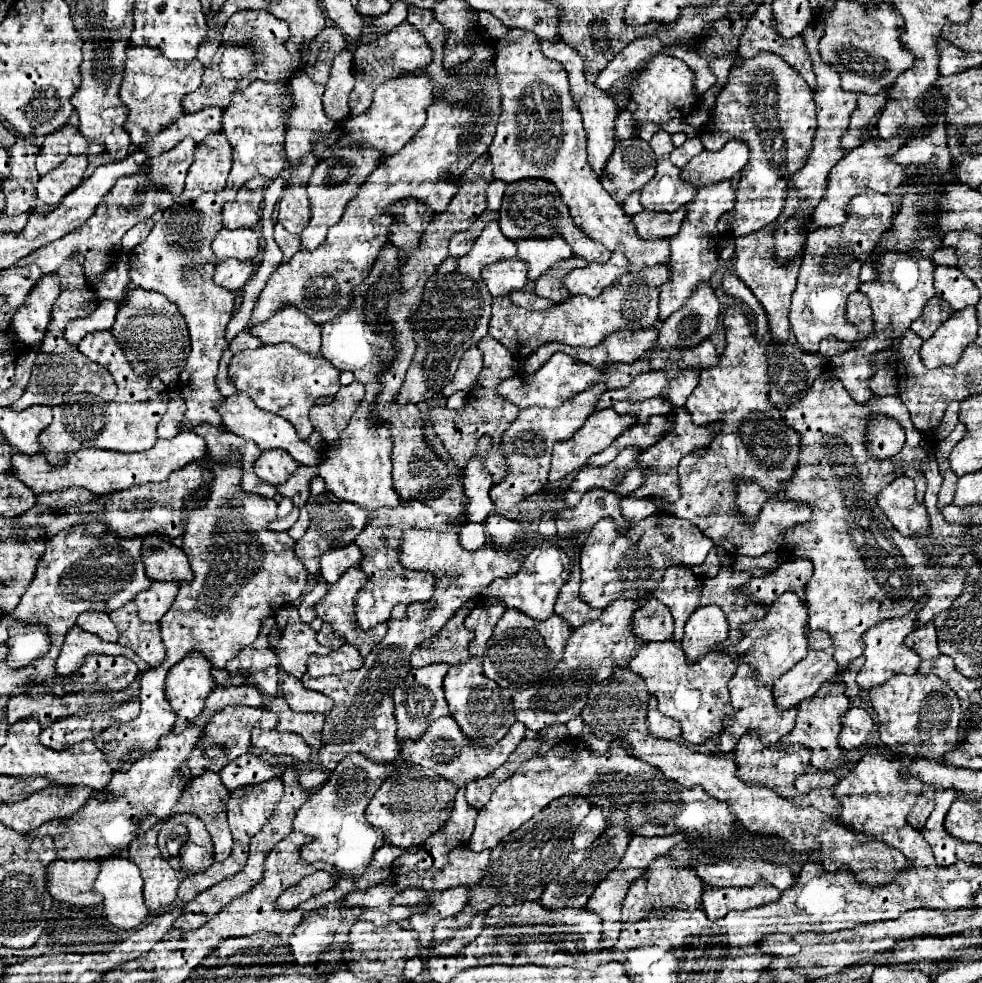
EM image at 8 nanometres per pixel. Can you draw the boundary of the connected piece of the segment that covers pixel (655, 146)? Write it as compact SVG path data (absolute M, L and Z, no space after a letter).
M658 131L658 133L652 137L650 147L652 147L652 151L672 151L672 149L674 149L672 139L670 139L670 135L668 135L666 131Z

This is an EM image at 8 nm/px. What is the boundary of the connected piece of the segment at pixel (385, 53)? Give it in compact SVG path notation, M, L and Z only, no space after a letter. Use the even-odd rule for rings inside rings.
M404 21L402 25L398 25L396 29L392 29L392 33L386 33L384 37L378 39L380 49L368 49L368 43L362 43L354 49L354 61L352 61L352 73L356 79L356 85L350 93L348 99L348 107L350 107L350 115L358 115L368 111L368 107L372 105L372 97L374 97L374 89L380 83L386 83L392 77L400 77L406 73L412 73L416 69L424 69L430 65L432 61L432 49L426 43L426 39L422 37L422 33L412 27L408 21Z

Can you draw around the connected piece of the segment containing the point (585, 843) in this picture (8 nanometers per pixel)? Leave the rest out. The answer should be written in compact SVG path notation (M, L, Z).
M592 807L590 813L584 817L584 821L578 825L574 837L572 837L572 843L574 843L574 849L586 849L590 847L596 837L600 837L606 829L606 817L604 817L604 811L598 809L598 807Z

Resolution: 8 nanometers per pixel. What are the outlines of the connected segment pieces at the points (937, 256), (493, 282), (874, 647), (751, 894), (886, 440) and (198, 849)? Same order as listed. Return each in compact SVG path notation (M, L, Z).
M938 247L930 259L934 261L934 265L958 267L958 255L956 255L956 249L952 249L952 247Z
M518 257L490 263L482 269L482 281L488 285L492 297L504 297L516 289L524 289L528 265L520 263Z
M926 597L920 599L918 607L912 609L908 615L900 617L900 619L894 619L894 621L882 621L880 625L868 629L864 635L862 635L862 641L864 641L864 657L866 657L866 663L862 667L862 671L858 673L856 677L856 683L860 687L860 691L870 691L874 689L876 685L884 685L892 675L896 673L906 673L906 675L912 675L918 671L918 665L920 665L920 657L916 657L916 653L912 653L912 649L904 649L904 637L916 627L916 613L918 609L922 607L922 603L926 603Z
M756 883L752 887L704 887L704 913L710 921L722 919L728 911L744 911L762 907L780 899L780 891L770 883Z
M870 413L866 421L866 447L872 459L884 461L900 453L904 447L904 429L884 413Z
M188 841L180 851L180 861L182 861L182 869L186 869L190 873L204 871L212 865L212 847L210 845L206 845L206 847L192 845Z

